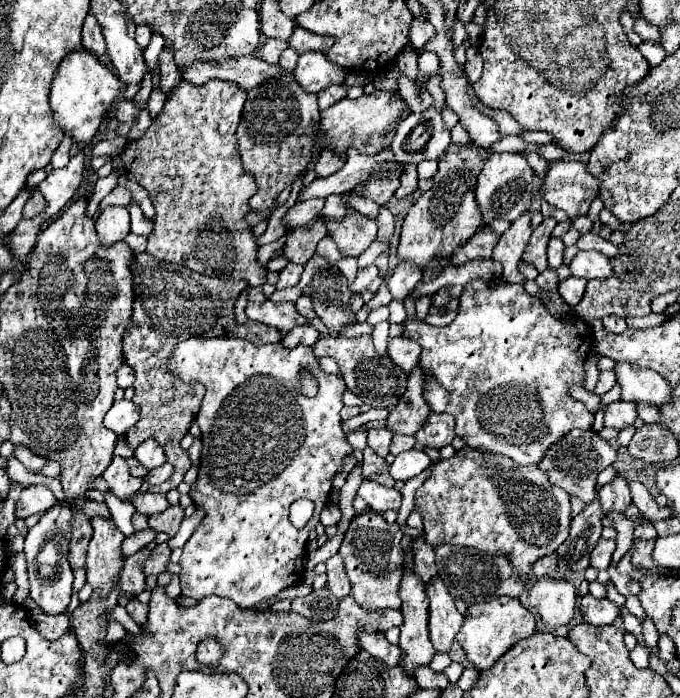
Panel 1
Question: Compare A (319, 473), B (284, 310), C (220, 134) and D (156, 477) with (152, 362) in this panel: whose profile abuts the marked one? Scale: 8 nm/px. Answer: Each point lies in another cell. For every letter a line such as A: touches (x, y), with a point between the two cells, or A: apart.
A: touches (183, 381)
B: touches (267, 325)
C: touches (196, 271)
D: touches (169, 477)

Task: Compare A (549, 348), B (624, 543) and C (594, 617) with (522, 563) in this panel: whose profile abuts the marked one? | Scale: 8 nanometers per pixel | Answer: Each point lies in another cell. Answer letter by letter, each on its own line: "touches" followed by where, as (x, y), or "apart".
A: touches (500, 453)
B: apart
C: apart

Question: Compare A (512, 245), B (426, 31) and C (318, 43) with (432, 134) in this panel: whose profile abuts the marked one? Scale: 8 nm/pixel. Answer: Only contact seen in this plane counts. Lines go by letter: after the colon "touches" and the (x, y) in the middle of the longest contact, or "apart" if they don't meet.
A: apart
B: apart
C: apart

